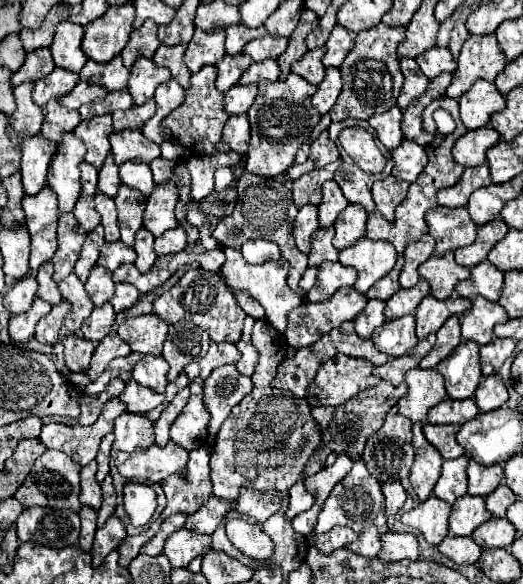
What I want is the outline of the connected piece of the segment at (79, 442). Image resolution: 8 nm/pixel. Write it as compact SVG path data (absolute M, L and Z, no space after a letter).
M112 398L104 404L100 418L90 426L66 426L66 424L44 424L40 440L46 448L60 450L68 454L80 466L86 466L96 458L100 440L114 430L114 420L126 412L120 398Z

